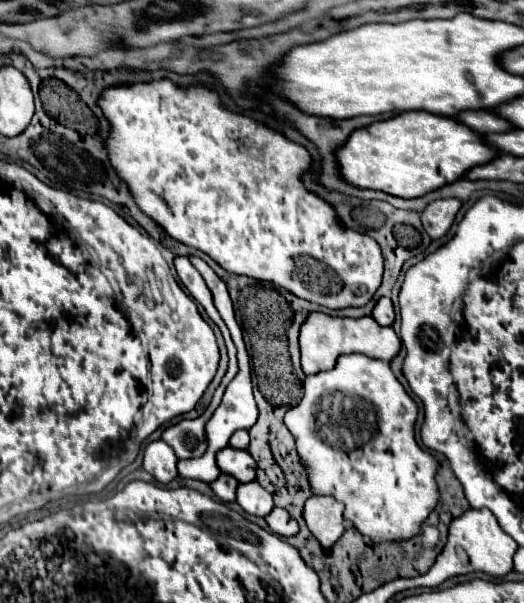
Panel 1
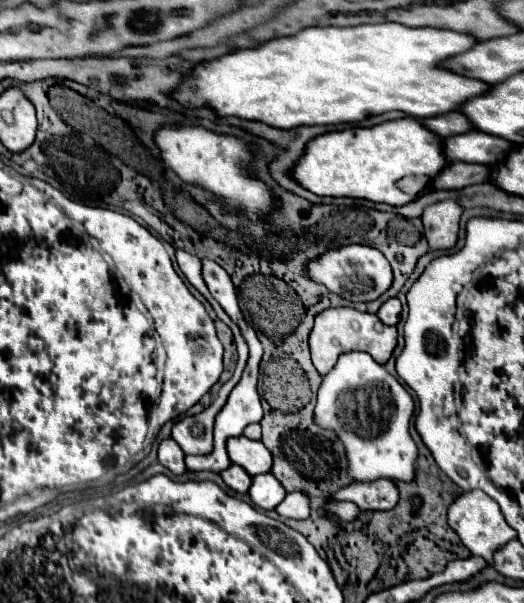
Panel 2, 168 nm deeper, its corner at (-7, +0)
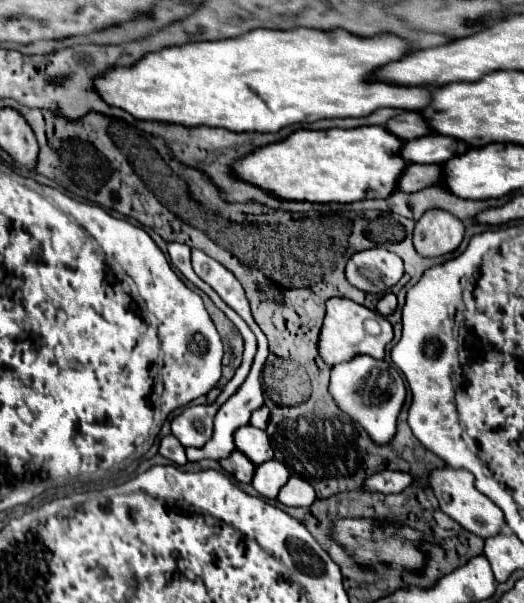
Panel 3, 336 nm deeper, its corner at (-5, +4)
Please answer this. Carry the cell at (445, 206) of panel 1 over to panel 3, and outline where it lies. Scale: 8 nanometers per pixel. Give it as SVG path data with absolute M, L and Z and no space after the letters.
M430 208L414 228L414 248L422 256L454 252L464 238L464 224L442 208Z

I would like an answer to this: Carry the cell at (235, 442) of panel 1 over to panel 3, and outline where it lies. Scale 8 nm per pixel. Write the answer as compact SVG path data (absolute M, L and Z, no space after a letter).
M262 406L262 408L258 408L258 410L252 414L250 426L260 428L260 430L266 430L266 424L268 424L268 408Z

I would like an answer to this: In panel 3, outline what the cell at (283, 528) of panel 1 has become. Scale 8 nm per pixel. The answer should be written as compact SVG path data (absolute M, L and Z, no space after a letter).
M292 476L292 478L280 488L278 500L280 500L284 506L310 506L310 504L316 500L316 494L314 494L314 488L312 488L306 480Z

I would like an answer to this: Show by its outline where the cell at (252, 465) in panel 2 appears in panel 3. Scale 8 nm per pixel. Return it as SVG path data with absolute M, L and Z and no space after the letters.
M242 426L234 434L234 444L236 444L236 450L246 454L256 466L272 460L270 440L264 430L258 430L254 426Z

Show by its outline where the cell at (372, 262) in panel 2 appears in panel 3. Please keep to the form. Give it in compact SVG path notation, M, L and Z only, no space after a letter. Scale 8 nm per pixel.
M382 248L356 252L346 264L346 280L368 294L388 292L404 274L402 260Z

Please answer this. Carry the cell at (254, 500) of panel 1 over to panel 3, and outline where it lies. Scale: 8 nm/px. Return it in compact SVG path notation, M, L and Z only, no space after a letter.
M270 460L270 462L264 462L264 464L256 466L252 486L260 496L276 498L278 490L288 482L288 476L290 474L288 474L284 464L276 462L276 460Z

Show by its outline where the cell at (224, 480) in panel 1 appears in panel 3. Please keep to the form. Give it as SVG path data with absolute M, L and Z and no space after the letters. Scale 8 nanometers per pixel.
M234 450L228 458L224 458L222 462L220 462L220 466L230 474L230 476L234 476L238 482L244 482L244 484L250 484L252 482L252 474L254 474L254 464L246 458L246 456L242 456L242 452L238 452L238 450Z

